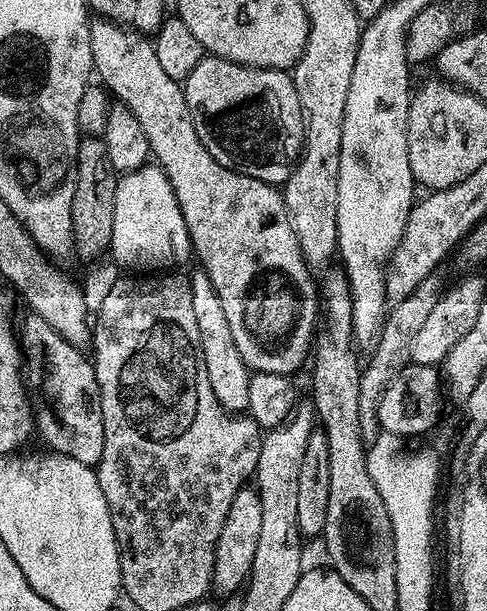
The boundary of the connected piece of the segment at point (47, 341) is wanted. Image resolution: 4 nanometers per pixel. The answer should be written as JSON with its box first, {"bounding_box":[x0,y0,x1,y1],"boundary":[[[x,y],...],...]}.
{"bounding_box":[18,314,102,465],"boundary":[[[33,314],[18,324],[26,384],[34,401],[34,428],[47,447],[83,464],[99,465],[102,458],[102,406],[96,370],[81,349],[66,342],[49,323]]]}

